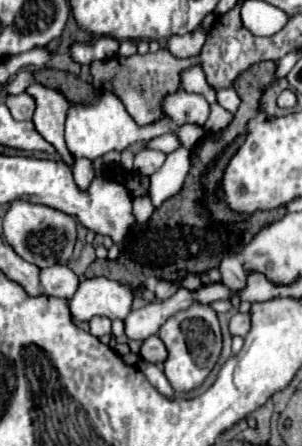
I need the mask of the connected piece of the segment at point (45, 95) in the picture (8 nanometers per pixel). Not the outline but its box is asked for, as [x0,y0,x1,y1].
[27,82,73,166]

